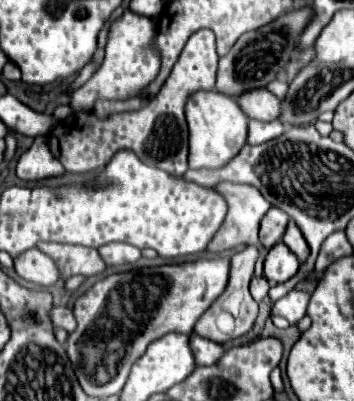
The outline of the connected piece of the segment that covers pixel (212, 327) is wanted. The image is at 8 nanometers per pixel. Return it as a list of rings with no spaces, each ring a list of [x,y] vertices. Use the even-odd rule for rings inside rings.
[[[246,246],[244,250],[240,250],[238,254],[232,256],[230,282],[224,290],[224,296],[220,296],[208,308],[208,312],[204,312],[204,316],[200,316],[200,320],[194,326],[194,334],[222,344],[222,342],[234,340],[238,336],[244,336],[246,332],[252,330],[252,326],[256,322],[256,316],[258,316],[258,304],[252,300],[248,286],[250,286],[250,280],[252,280],[252,274],[254,274],[254,264],[258,260],[258,254],[260,254],[258,246]]]

